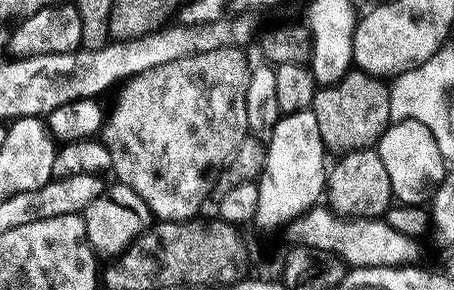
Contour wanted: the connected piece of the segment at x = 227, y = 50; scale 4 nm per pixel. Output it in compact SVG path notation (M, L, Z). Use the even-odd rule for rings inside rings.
M225 46L178 58L178 62L166 62L166 66L154 66L154 70L146 70L127 81L116 109L107 113L102 139L106 150L110 150L111 175L130 186L157 221L193 219L204 204L204 196L206 200L211 193L217 170L250 135L247 91L253 65L248 64L244 51L240 46Z

